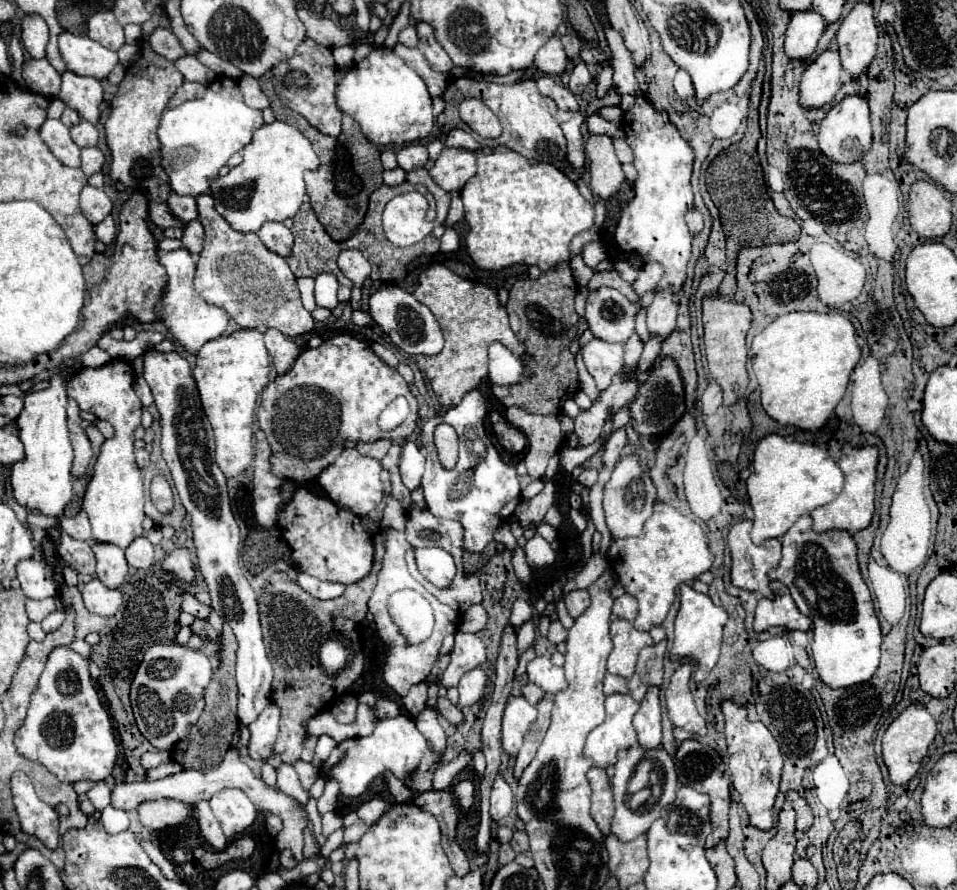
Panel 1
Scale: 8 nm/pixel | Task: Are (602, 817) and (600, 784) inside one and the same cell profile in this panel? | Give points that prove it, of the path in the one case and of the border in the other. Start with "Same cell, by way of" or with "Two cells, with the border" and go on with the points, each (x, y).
Same cell, by way of (604, 800)

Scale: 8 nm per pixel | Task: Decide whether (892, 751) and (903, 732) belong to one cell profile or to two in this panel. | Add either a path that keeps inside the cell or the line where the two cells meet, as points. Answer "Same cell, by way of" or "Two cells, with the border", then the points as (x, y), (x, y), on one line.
Same cell, by way of (899, 743)

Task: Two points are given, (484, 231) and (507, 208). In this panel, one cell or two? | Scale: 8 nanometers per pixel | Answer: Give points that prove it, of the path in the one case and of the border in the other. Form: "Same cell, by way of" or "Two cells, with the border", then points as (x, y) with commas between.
Same cell, by way of (499, 224)

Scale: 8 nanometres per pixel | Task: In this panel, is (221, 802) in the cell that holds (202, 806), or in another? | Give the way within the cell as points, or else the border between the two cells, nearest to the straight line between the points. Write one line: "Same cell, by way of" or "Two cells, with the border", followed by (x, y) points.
Two cells, with the border (209, 801), (211, 810), (213, 811), (215, 818), (218, 820), (221, 830), (223, 831), (223, 834), (228, 838), (228, 841)

